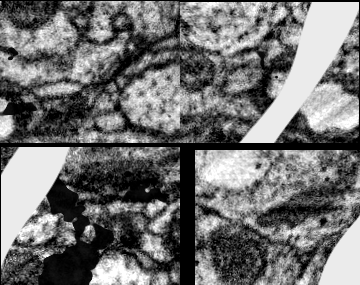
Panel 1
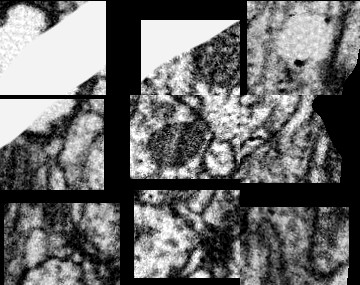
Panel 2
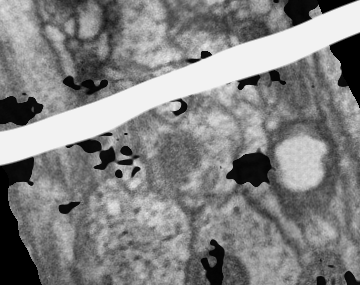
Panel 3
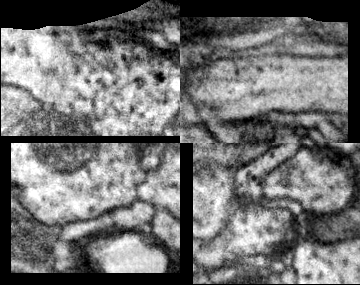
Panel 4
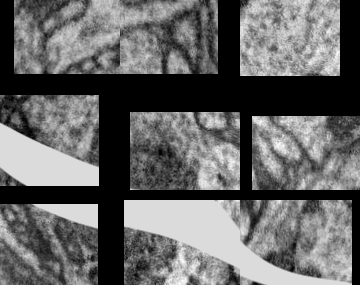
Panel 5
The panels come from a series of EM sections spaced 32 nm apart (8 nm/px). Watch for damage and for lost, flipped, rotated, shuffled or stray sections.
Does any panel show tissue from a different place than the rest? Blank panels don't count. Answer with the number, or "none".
5

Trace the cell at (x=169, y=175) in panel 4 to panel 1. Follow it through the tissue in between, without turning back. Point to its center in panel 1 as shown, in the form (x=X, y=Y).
(x=24, y=8)

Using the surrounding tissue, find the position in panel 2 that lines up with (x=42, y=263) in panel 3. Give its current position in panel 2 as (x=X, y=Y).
(x=318, y=130)

